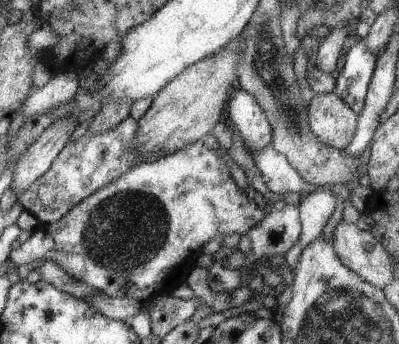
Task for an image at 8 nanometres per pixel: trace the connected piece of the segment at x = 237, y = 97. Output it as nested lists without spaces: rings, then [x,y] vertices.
[[[238,88],[232,93],[228,104],[228,119],[234,124],[250,153],[256,153],[274,143],[274,129],[266,111],[256,97],[247,90]]]

